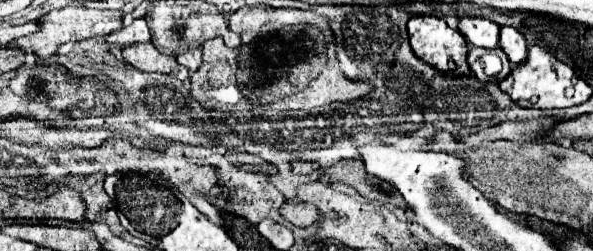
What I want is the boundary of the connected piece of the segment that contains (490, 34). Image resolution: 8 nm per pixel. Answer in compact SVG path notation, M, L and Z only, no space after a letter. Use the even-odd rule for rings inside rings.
M479 16L459 18L459 32L465 36L469 44L475 44L481 48L493 48L497 46L497 40L499 40L499 26Z

